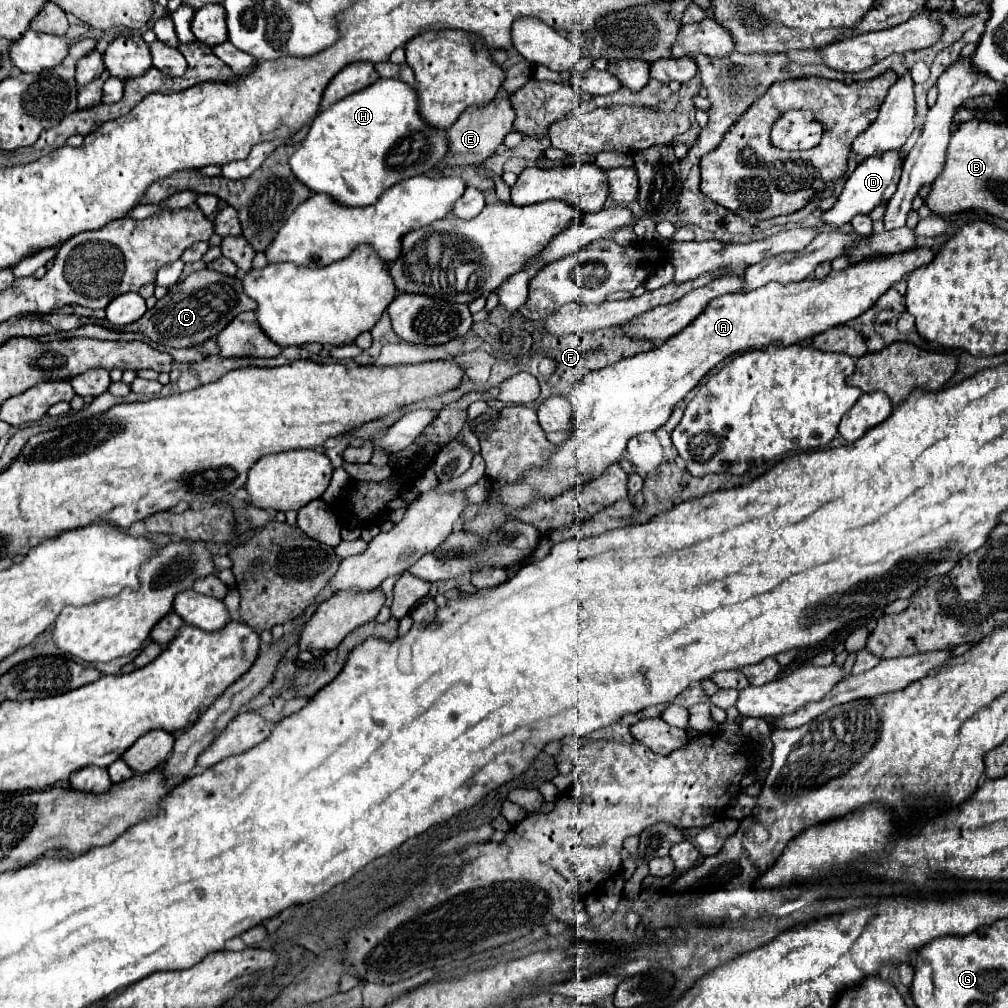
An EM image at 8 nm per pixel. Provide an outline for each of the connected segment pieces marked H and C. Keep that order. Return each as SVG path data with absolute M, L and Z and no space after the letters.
M380 78L372 86L338 100L330 108L322 110L312 126L308 136L302 140L298 150L290 156L288 164L294 176L314 194L326 194L340 206L370 206L378 200L378 196L416 174L428 174L446 154L446 136L442 136L436 128L428 126L418 116L418 98L414 88L404 84L402 80Z
M204 268L192 272L174 288L170 288L168 294L160 298L156 306L136 322L134 332L142 332L152 342L166 348L190 348L202 344L208 338L214 338L222 328L226 328L226 324L232 322L234 316L254 308L254 300L244 294L240 278Z

